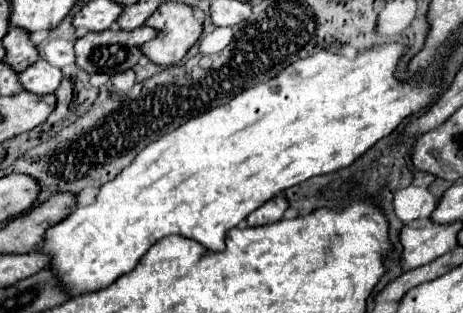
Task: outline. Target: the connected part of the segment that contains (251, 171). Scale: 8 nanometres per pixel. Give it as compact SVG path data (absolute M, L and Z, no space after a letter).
M400 42L372 46L358 52L354 60L344 54L320 50L286 66L268 82L240 92L228 104L190 118L180 128L148 144L128 168L100 188L92 204L78 206L62 224L46 232L40 250L52 256L50 266L58 272L66 292L78 296L110 286L118 276L136 268L154 242L170 234L194 238L208 250L220 252L226 232L278 192L306 182L312 176L350 166L378 140L390 136L404 118L426 108L440 92L440 82L428 84L418 78L400 80L396 76L398 62L406 52L408 48Z

